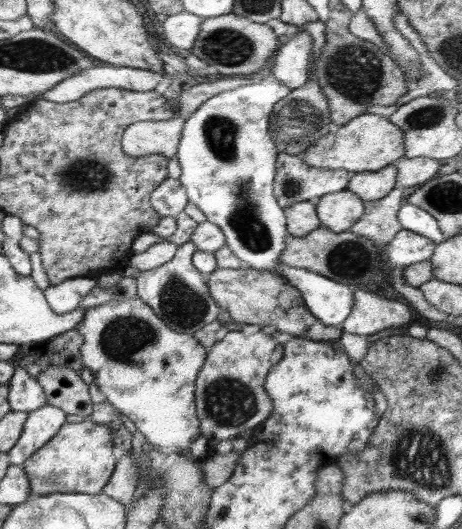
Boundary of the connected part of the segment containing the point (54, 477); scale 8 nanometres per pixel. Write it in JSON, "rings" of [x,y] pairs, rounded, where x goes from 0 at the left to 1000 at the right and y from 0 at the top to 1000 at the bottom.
{"rings":[[[184,794],[169,800],[141,798],[134,809],[87,845],[50,877],[65,932],[97,936],[104,932],[173,932],[208,936],[221,932],[251,885],[251,868],[242,854],[247,828],[225,802]]]}

